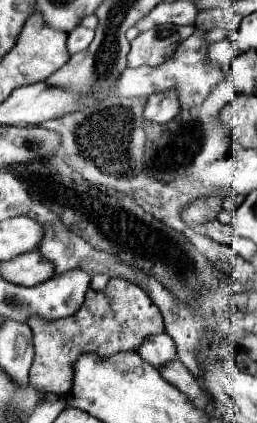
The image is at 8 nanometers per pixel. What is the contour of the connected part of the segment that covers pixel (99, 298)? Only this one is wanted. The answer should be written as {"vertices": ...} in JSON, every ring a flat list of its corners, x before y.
{"vertices":[[111,279,107,285,107,291,91,291,89,289,87,299,83,301,83,307,75,315,69,315,67,319,47,321,47,319,31,317,27,323,33,331,33,345,35,345,35,359,33,359,33,365,29,371,29,383,43,393,55,393,55,395,69,393,71,381,73,381,71,365,81,353,115,355,119,351,135,351,147,335,163,333,163,317,161,317,159,309,151,303,147,293,141,291,141,287,137,287,135,283,125,281,125,279]]}

